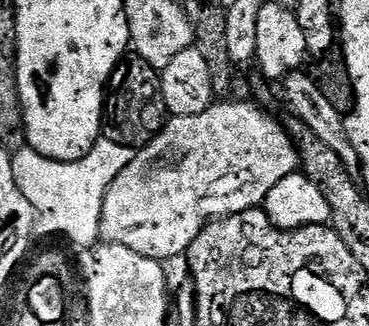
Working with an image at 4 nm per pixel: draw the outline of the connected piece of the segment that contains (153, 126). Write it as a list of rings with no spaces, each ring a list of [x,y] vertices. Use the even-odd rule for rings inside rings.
[[[123,63],[115,70],[113,81],[119,86],[116,89],[114,86],[106,98],[105,116],[101,130],[102,136],[106,140],[127,145],[133,151],[138,151],[148,145],[163,130],[169,117],[167,105],[163,102],[160,70],[144,64],[140,64],[138,68],[130,69],[127,63]]]

